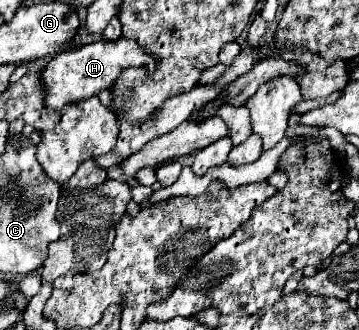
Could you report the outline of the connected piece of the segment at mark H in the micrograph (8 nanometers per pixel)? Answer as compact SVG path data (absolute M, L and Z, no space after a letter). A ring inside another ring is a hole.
M116 39L116 41L100 41L90 43L76 49L64 49L56 57L52 57L42 71L42 81L48 87L46 97L46 109L62 109L68 103L80 103L82 99L90 99L98 95L104 89L112 89L116 85L116 79L120 71L130 67L142 67L148 71L148 75L154 73L158 65L158 59L144 51L134 39Z

